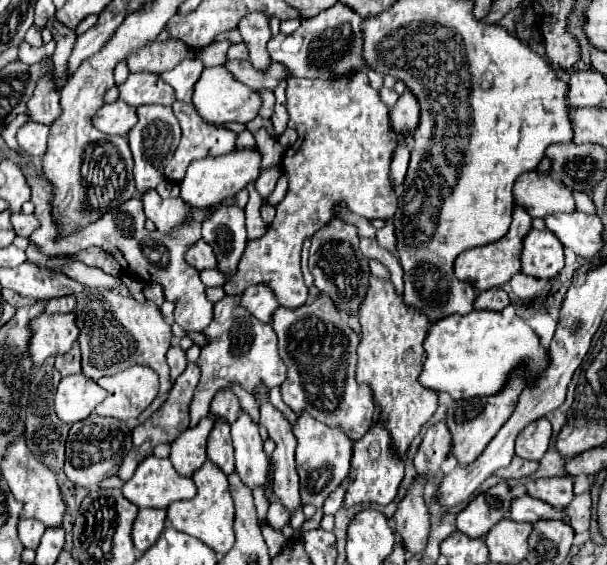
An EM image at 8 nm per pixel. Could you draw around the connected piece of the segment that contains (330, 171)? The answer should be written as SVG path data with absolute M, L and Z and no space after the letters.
M354 72L354 74L348 74L348 76L342 76L342 78L332 78L332 80L310 80L310 78L290 78L288 80L288 86L286 86L286 110L288 110L288 128L296 128L300 138L294 146L290 146L284 154L284 160L282 160L282 168L284 168L284 174L288 176L290 180L290 186L288 186L288 192L284 196L284 200L276 206L276 218L274 222L268 226L268 232L262 236L262 238L256 238L256 240L250 240L246 250L244 250L244 256L238 264L238 270L236 274L226 282L224 286L224 292L226 294L242 294L248 286L252 284L266 284L268 288L272 288L274 296L278 298L278 304L280 306L286 306L290 310L298 308L298 306L304 306L306 300L308 300L308 288L304 286L304 280L302 280L302 272L300 272L300 250L302 250L302 244L306 238L312 238L314 232L322 226L326 226L332 218L338 216L338 210L340 210L340 204L346 206L346 210L358 214L358 216L364 216L368 220L374 220L374 218L392 218L394 212L396 212L396 194L394 194L394 184L392 184L392 178L390 178L390 164L392 164L392 156L394 156L394 150L396 150L396 140L398 140L398 132L390 126L390 110L388 106L380 100L380 94L370 86L368 82L368 76L366 72Z

